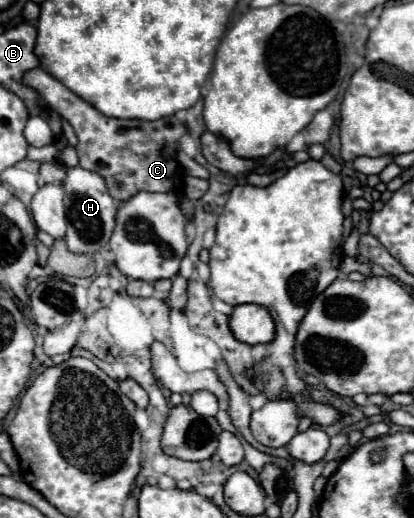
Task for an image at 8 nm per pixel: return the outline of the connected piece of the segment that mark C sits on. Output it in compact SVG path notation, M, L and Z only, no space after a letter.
M32 69L24 75L24 83L32 89L36 89L52 111L62 115L74 129L78 137L76 153L80 159L80 167L100 173L104 177L108 191L114 201L120 205L128 201L128 197L140 193L140 191L158 191L158 193L176 193L178 205L190 221L194 217L194 201L188 199L182 191L184 171L178 163L178 149L180 149L180 137L186 133L186 125L176 117L162 117L156 121L142 121L142 119L116 119L102 115L94 105L80 99L76 93L72 93L64 83L54 79L50 73L42 69Z

